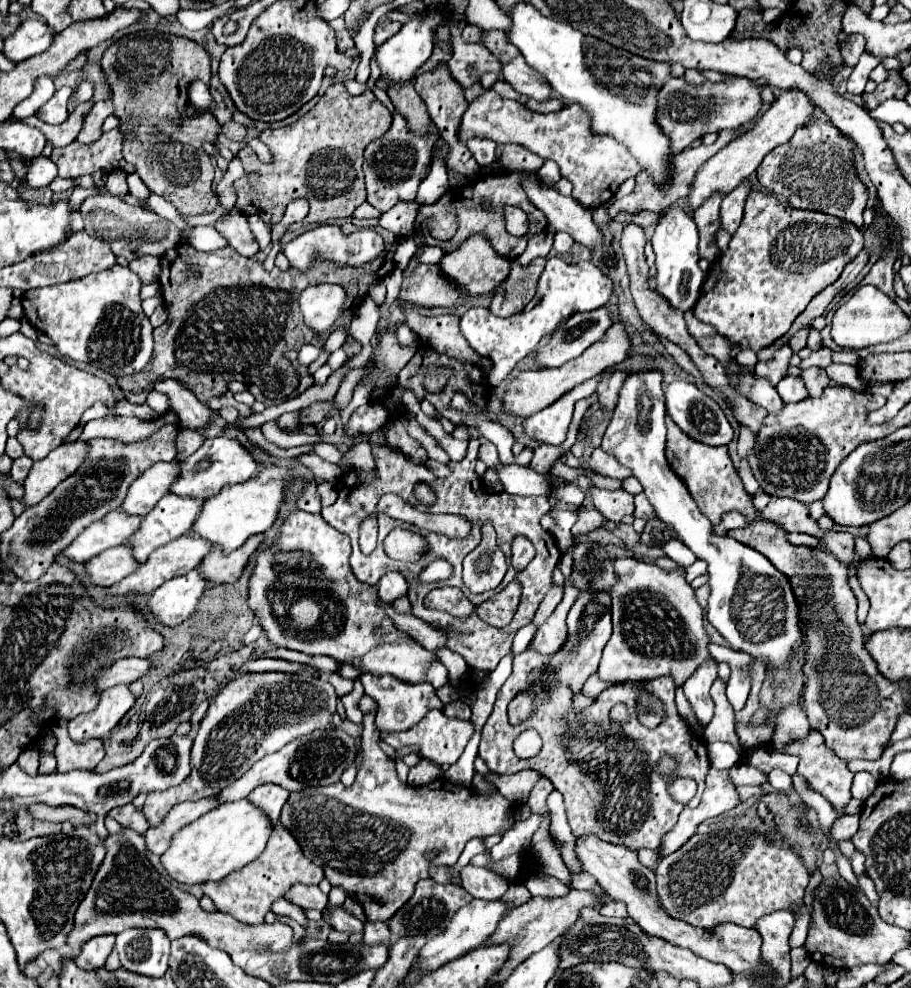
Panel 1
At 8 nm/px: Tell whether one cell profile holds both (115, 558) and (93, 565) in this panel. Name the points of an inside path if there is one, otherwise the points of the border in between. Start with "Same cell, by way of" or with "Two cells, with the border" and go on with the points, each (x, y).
Same cell, by way of (104, 562)

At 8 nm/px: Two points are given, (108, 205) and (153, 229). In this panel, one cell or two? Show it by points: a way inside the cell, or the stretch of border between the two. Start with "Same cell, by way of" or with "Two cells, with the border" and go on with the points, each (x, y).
Same cell, by way of (131, 219)

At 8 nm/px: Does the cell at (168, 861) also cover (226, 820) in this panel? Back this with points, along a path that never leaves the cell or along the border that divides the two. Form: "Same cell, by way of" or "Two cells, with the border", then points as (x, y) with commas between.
Same cell, by way of (192, 843)

